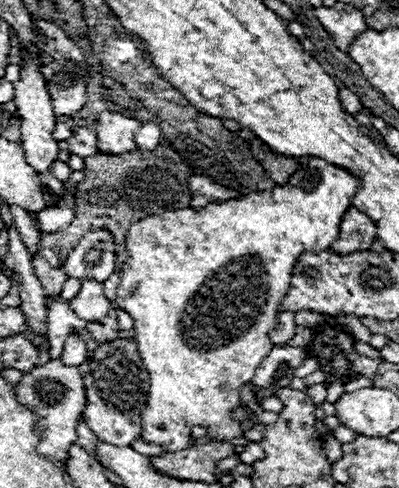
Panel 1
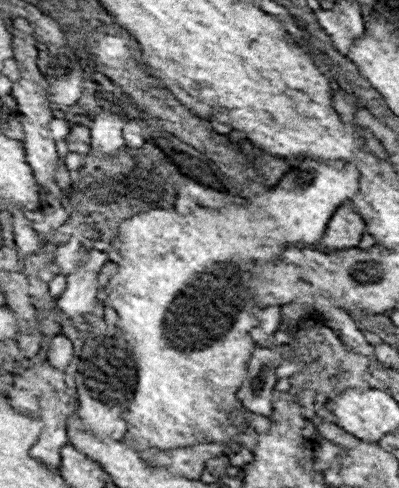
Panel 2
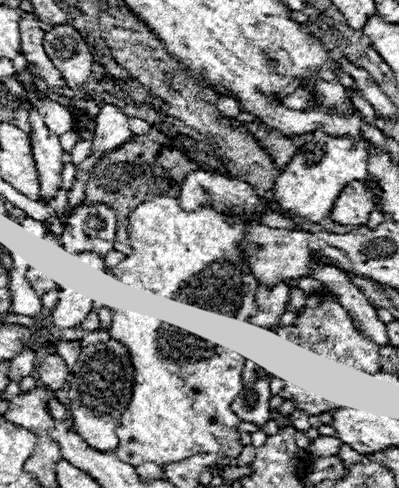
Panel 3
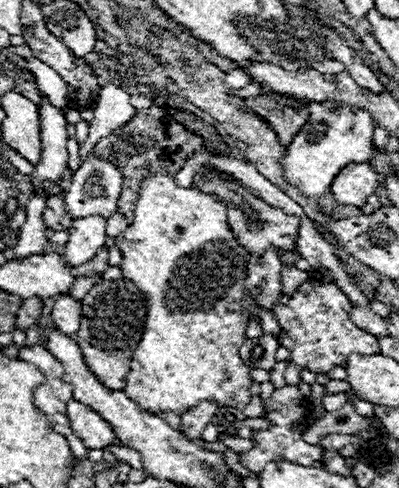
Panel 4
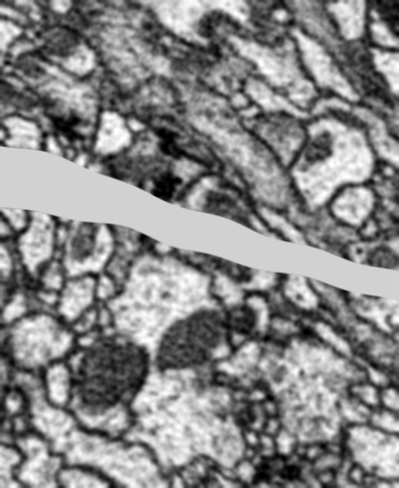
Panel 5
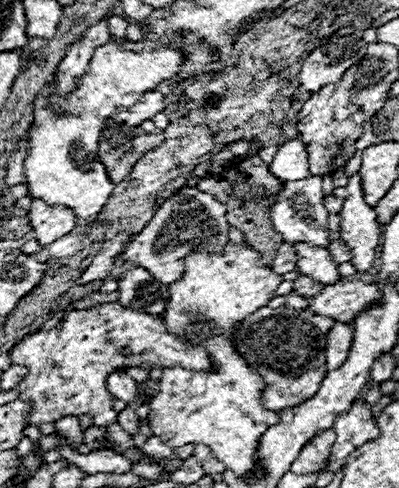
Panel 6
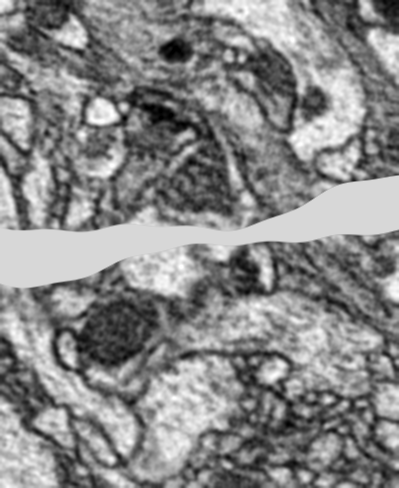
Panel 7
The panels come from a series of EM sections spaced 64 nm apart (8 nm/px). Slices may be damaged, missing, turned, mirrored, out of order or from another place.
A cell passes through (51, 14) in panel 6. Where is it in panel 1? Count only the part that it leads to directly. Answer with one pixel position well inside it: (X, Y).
(344, 22)

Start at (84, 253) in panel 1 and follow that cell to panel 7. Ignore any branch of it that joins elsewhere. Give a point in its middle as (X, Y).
(105, 150)

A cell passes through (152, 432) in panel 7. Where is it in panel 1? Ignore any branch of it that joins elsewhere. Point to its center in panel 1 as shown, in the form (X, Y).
(206, 285)

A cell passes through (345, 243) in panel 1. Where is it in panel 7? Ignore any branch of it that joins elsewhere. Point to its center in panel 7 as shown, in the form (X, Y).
(339, 164)

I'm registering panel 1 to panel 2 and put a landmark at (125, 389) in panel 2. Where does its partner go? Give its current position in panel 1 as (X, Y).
(136, 392)

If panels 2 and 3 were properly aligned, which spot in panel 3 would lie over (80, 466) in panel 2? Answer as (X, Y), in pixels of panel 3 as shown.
(74, 482)

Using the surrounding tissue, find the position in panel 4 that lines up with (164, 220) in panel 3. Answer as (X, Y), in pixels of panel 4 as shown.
(164, 192)

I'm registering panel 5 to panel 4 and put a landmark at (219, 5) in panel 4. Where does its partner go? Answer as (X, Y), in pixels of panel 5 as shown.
(216, 25)

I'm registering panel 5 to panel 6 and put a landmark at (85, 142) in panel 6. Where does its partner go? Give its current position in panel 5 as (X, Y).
(317, 128)

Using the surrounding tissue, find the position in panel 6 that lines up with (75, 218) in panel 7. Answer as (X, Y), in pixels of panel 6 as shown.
(321, 265)

